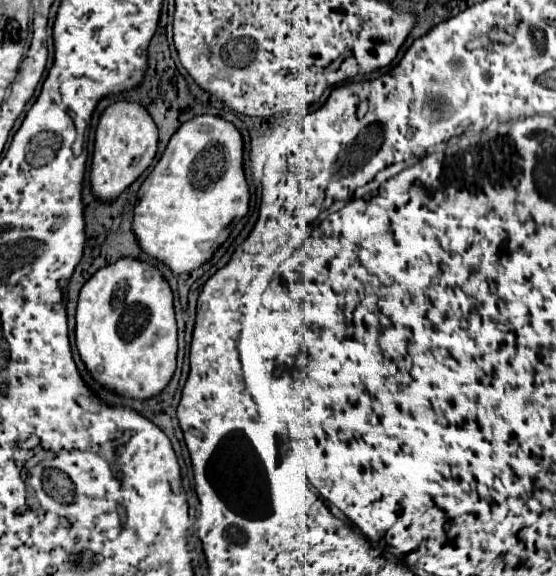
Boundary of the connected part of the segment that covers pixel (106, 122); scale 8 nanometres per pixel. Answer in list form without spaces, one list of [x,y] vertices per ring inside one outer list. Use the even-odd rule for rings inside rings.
[[[115,101],[99,119],[91,159],[91,191],[101,203],[115,203],[117,197],[151,165],[157,151],[157,125],[135,101]]]

